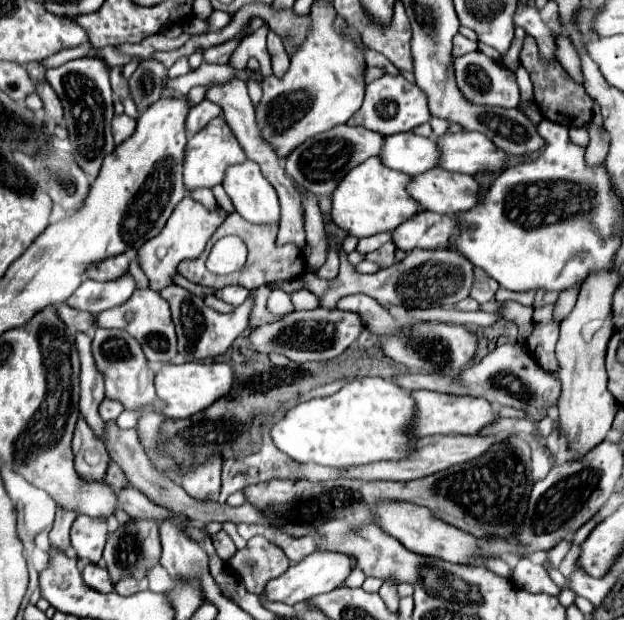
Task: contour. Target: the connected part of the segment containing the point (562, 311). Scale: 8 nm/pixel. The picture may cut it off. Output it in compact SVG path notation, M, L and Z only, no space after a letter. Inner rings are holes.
M571 287L571 291L559 293L557 307L555 307L555 309L557 309L555 315L559 317L559 321L565 319L565 317L571 313L571 309L573 309L573 305L575 305L575 301L577 301L577 295L579 295L579 289L577 289L577 287Z

